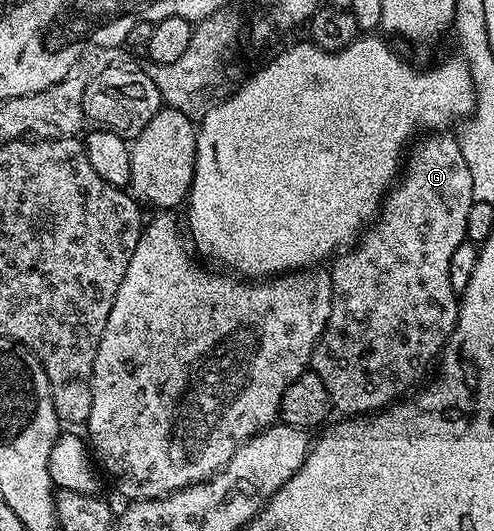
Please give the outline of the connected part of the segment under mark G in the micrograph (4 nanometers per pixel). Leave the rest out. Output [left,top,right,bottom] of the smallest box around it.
[310,130,475,415]

